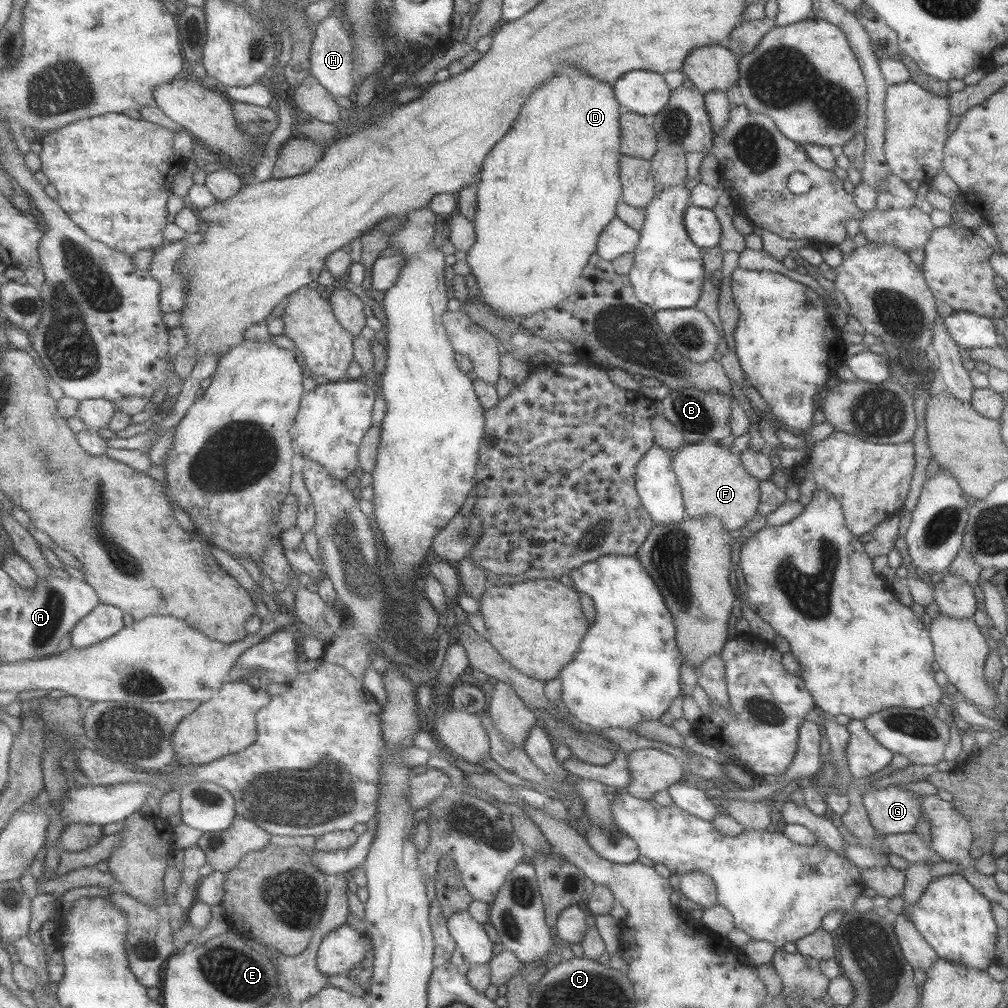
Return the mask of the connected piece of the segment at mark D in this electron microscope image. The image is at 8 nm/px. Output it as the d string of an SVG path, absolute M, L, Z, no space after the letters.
M565 64L555 78L533 92L533 96L522 109L521 118L517 120L517 124L488 156L483 179L479 184L480 212L475 220L478 242L468 253L468 262L474 270L473 274L478 277L482 299L498 314L518 320L525 319L549 308L556 308L575 293L582 277L585 276L586 268L590 264L593 254L597 252L597 242L601 232L605 230L612 219L617 217L617 207L622 202L623 189L620 174L620 156L622 156L620 116L622 110L612 84L596 80L587 72L583 72L571 64Z

